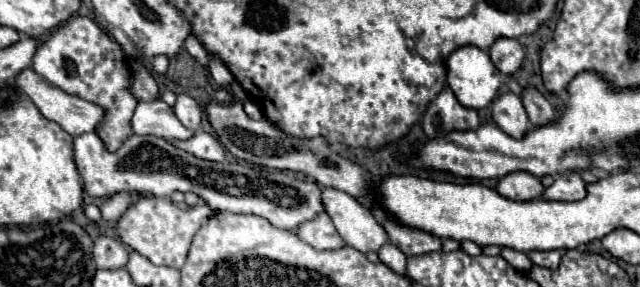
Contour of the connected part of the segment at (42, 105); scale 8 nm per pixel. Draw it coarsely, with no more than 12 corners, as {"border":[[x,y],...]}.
{"border":[[34,69],[16,85],[72,137],[94,131],[104,107],[52,87]]}

